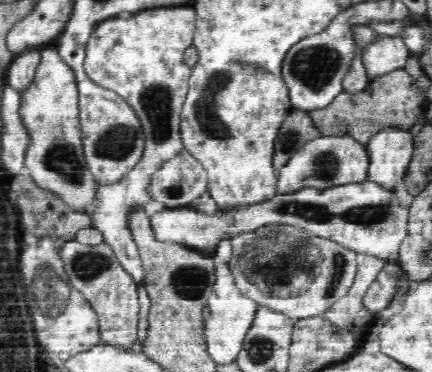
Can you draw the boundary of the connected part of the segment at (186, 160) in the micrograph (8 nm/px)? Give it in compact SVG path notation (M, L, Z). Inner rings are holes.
M183 149L172 159L167 159L153 177L153 183L149 187L154 201L163 203L166 208L180 208L194 206L202 193L208 191L209 180L203 165L186 149Z

